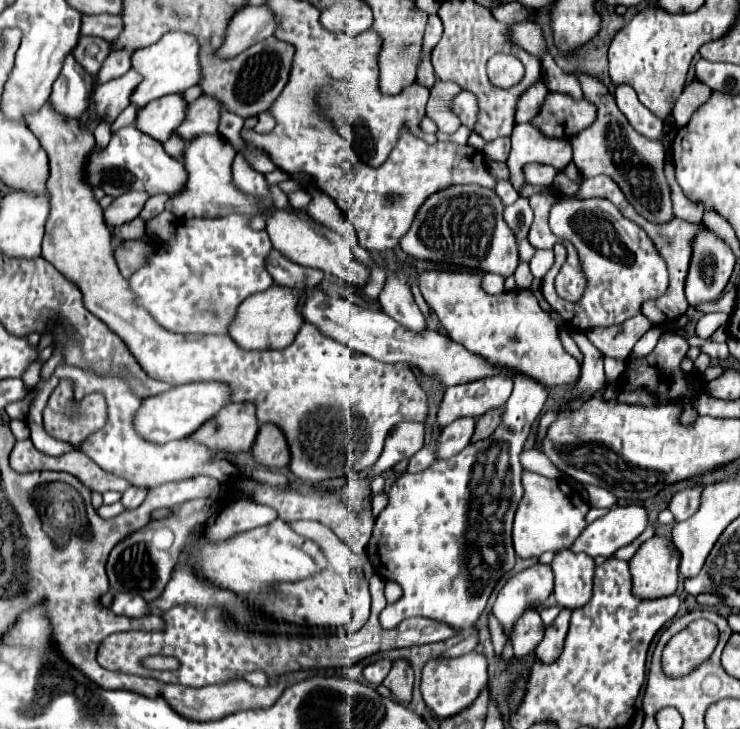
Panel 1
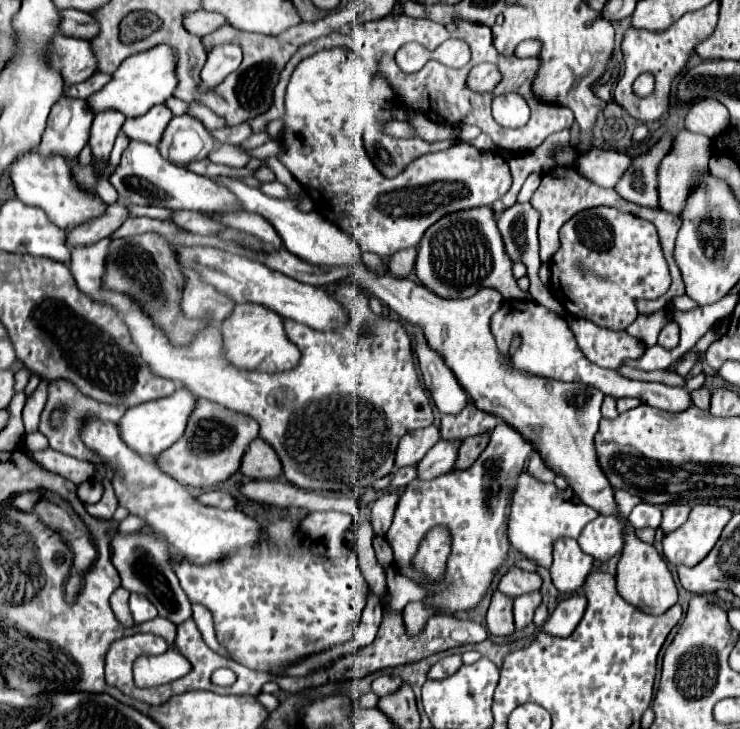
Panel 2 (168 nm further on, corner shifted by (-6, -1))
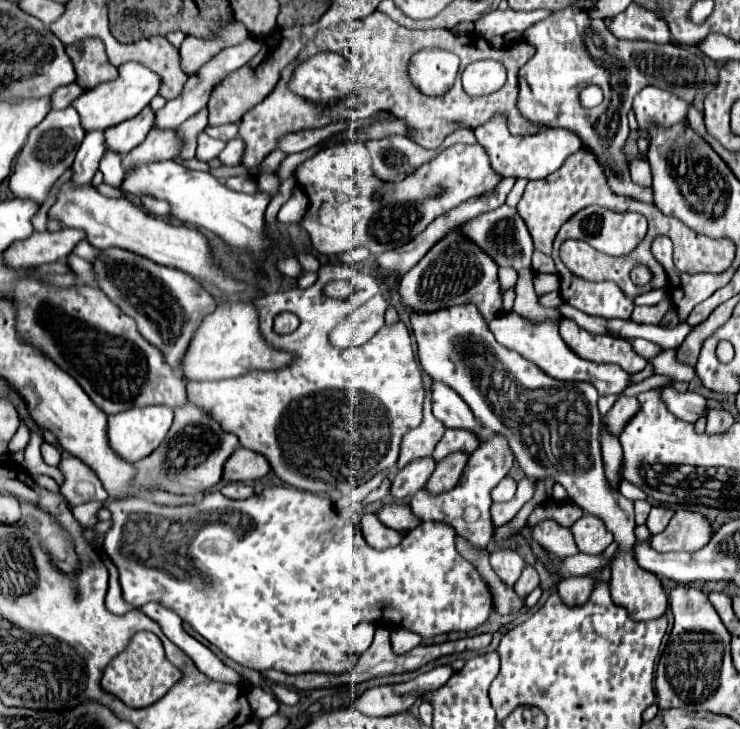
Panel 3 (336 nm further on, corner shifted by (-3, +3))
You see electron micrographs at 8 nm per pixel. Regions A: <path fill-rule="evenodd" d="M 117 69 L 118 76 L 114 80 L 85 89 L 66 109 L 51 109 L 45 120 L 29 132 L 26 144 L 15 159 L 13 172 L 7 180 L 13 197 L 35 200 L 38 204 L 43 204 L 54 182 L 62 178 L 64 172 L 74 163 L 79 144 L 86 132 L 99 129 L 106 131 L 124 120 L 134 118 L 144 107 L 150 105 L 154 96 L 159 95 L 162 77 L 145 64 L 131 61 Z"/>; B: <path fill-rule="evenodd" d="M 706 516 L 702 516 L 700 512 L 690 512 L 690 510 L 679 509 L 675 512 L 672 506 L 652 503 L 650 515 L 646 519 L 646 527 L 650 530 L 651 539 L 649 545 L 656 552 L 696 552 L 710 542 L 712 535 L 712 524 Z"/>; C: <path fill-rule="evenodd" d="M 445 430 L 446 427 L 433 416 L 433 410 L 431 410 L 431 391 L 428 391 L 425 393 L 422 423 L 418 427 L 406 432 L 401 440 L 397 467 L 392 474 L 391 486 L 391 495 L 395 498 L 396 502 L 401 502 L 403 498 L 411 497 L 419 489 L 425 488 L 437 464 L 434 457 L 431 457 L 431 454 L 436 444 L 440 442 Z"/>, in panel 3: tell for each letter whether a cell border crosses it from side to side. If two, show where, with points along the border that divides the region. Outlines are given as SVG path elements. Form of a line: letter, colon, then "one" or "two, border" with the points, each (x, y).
A: two, border (73, 105), (79, 115), (81, 127), (85, 132)
B: two, border (675, 512), (661, 531), (651, 535)
C: two, border (430, 456), (418, 457), (396, 469)

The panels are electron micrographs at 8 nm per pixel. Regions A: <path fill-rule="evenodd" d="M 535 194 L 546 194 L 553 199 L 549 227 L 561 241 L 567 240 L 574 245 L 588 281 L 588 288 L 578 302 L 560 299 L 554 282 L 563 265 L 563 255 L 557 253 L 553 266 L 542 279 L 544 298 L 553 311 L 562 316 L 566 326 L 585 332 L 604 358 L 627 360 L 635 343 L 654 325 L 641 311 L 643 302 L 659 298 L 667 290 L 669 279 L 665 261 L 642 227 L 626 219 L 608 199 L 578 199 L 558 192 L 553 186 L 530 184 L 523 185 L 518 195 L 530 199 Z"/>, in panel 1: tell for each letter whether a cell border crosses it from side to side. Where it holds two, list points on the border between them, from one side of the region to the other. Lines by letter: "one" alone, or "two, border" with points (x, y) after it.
A: two, border (640, 313), (638, 312), (617, 324), (595, 326), (585, 332)

